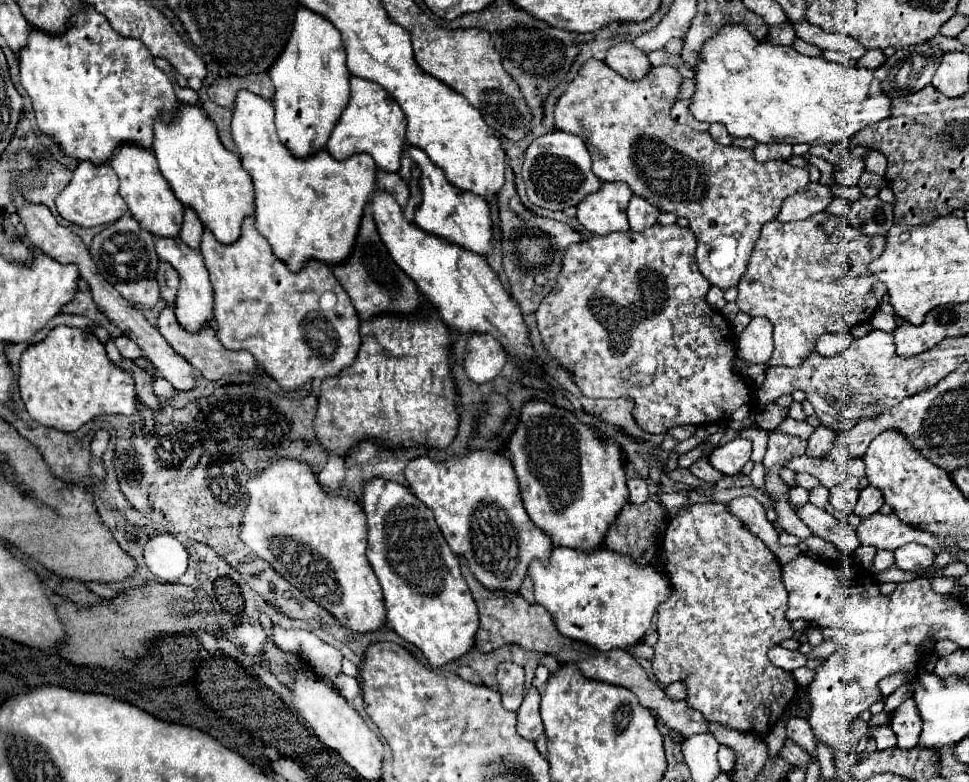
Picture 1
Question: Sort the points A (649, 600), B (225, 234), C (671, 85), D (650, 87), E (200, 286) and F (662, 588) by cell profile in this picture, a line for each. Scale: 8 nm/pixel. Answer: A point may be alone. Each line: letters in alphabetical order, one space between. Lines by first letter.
A F
B
C D
E

